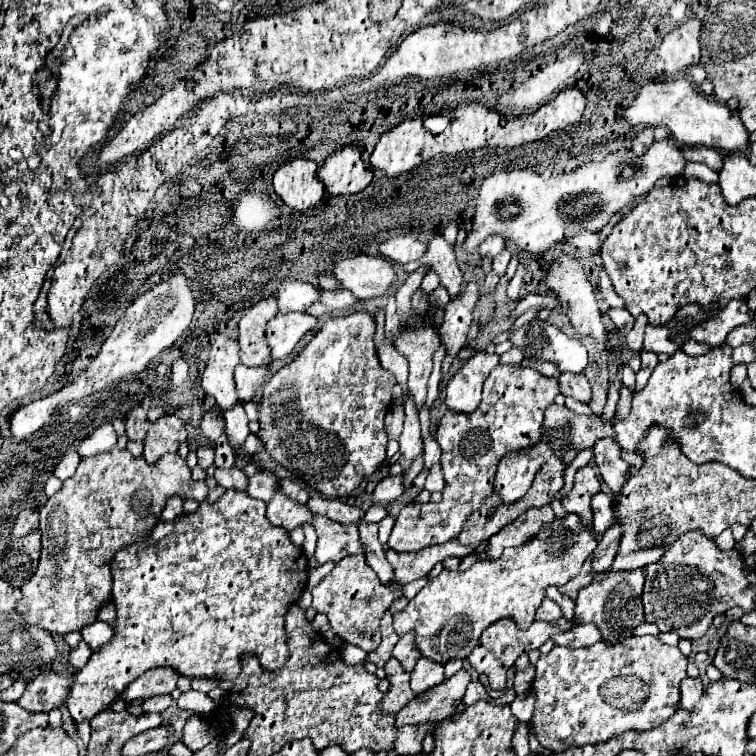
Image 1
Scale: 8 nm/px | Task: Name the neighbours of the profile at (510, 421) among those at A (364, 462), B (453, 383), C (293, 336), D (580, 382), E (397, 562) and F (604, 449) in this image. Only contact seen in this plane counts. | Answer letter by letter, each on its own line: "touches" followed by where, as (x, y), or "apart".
A: apart
B: touches (480, 396)
C: apart
D: touches (559, 384)
E: touches (420, 548)
F: apart

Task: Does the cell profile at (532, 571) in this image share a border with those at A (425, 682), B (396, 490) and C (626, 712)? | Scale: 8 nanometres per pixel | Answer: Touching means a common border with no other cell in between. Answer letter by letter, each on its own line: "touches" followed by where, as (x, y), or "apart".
A: touches (432, 660)
B: apart
C: apart

